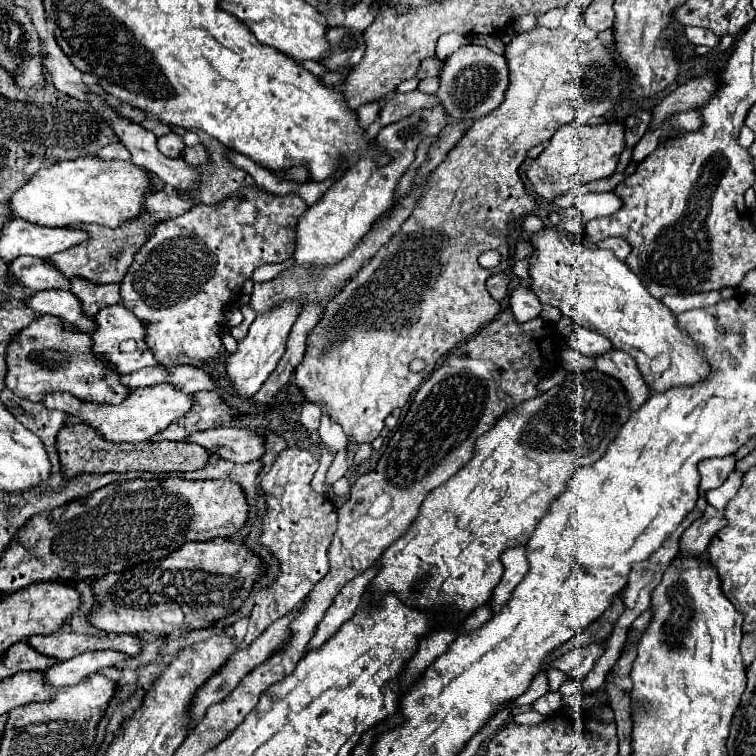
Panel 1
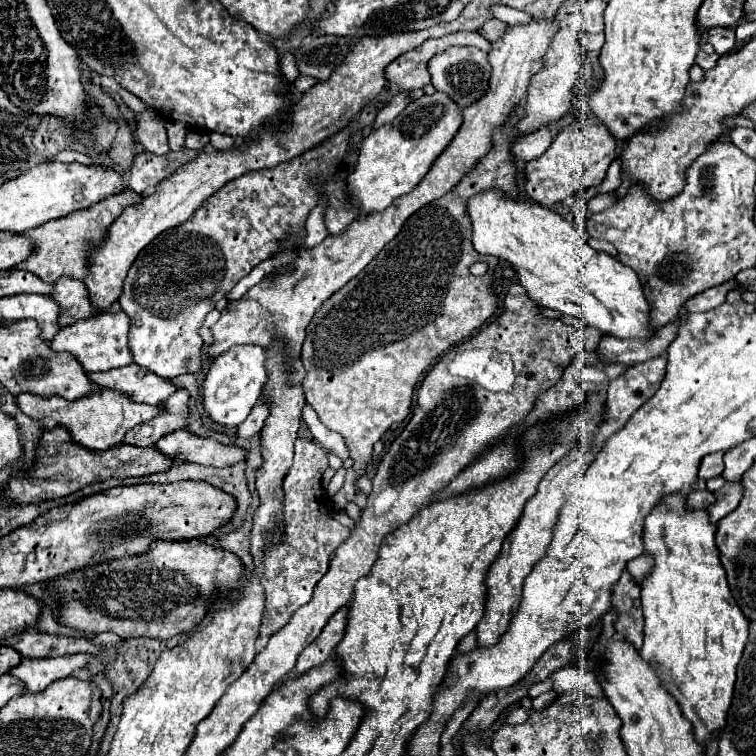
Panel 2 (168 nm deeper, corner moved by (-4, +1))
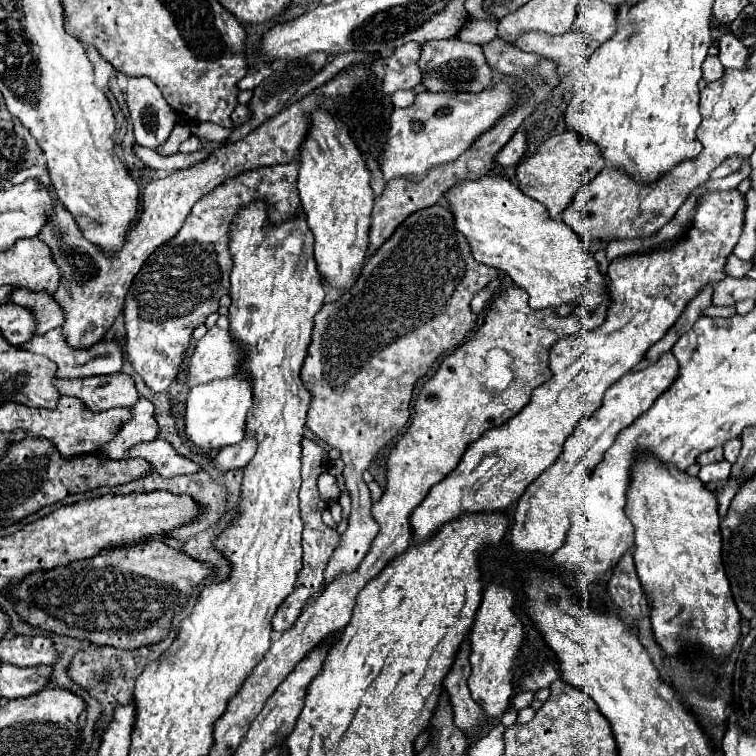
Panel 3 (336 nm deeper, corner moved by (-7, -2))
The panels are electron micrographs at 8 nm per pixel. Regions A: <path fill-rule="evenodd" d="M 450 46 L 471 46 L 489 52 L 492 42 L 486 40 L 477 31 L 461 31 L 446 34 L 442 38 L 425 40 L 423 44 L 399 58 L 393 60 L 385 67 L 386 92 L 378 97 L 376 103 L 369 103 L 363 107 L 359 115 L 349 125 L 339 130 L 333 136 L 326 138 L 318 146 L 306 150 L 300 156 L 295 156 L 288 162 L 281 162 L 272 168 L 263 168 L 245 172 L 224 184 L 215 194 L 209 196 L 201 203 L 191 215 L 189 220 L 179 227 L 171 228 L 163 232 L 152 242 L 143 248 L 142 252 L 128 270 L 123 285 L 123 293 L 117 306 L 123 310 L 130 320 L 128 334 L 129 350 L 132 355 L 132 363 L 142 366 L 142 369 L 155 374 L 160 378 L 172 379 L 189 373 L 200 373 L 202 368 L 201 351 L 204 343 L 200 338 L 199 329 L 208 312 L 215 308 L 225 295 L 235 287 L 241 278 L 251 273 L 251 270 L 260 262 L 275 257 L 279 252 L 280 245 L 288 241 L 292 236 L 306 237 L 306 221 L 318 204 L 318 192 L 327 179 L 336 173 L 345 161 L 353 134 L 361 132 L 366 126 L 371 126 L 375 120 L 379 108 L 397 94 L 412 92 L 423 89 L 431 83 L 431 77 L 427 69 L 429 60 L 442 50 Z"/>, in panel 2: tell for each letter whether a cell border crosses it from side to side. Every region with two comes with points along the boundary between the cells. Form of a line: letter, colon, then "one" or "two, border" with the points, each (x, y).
A: one

